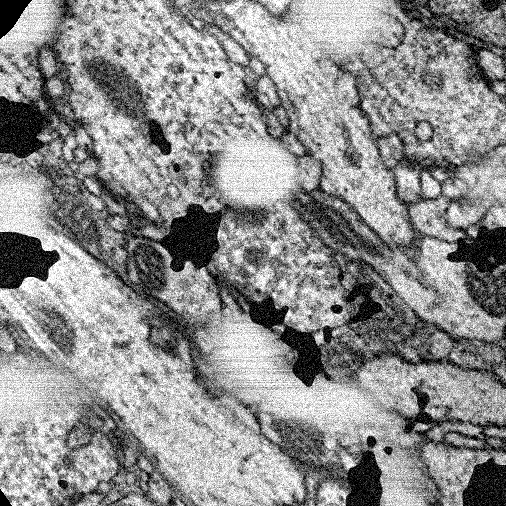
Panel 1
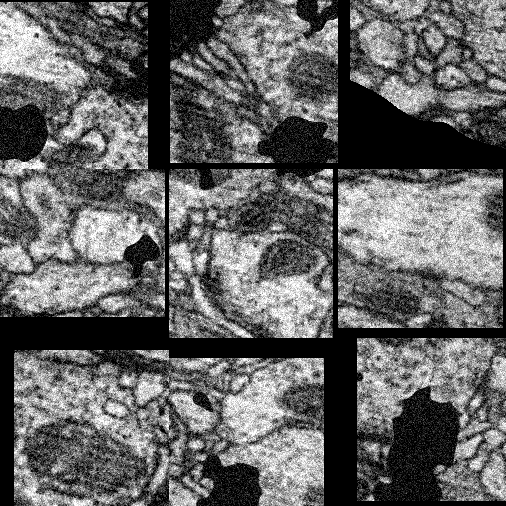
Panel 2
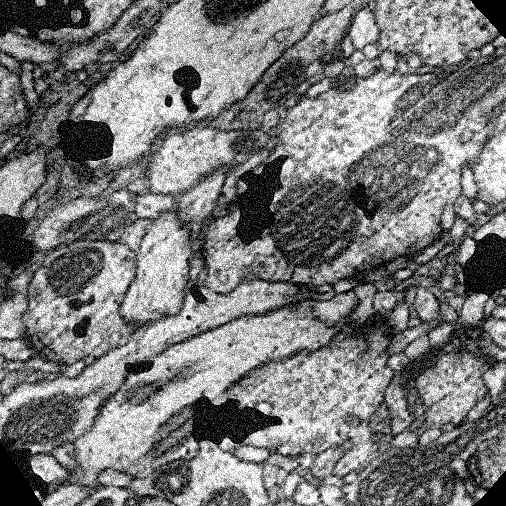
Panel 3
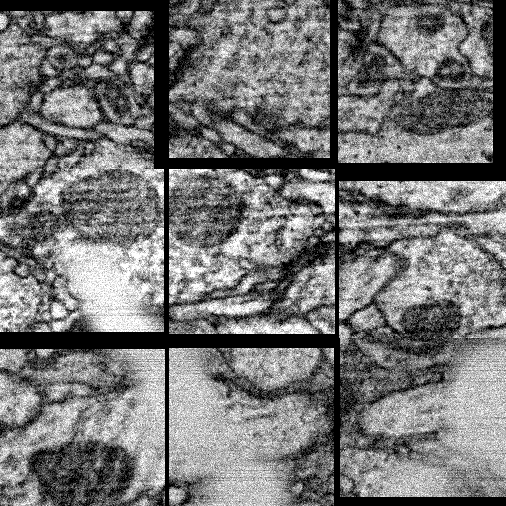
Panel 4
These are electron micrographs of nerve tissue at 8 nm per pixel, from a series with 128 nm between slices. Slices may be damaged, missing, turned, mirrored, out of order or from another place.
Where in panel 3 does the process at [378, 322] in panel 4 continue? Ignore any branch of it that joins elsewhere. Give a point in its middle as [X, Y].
[133, 232]

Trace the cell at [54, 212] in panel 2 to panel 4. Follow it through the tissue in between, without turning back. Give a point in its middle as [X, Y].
[330, 321]

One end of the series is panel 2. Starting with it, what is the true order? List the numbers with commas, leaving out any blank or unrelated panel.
2, 4, 3, 1

